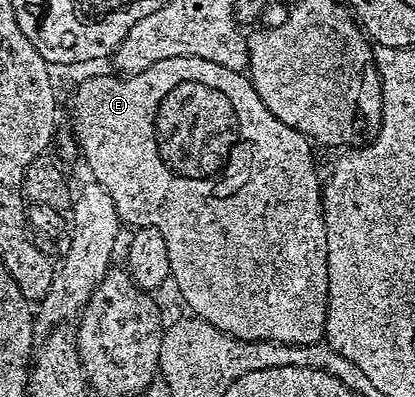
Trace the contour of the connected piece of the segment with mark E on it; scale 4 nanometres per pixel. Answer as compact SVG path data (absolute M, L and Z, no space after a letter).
M171 58L170 60L158 60L158 64L154 64L150 68L146 68L137 74L127 76L117 76L112 74L100 74L97 78L88 78L76 90L76 103L72 106L72 122L76 125L76 138L80 141L80 148L84 152L84 158L88 161L88 170L93 179L102 184L108 192L110 198L114 200L114 206L118 212L121 223L127 224L129 227L137 226L156 226L158 232L162 232L162 236L166 236L166 248L170 252L170 268L172 269L172 278L176 286L180 289L180 294L184 297L184 302L189 306L191 313L195 317L206 320L210 324L214 324L214 328L218 328L222 332L226 332L235 338L241 338L247 342L286 342L289 346L309 346L315 342L321 341L325 337L324 329L328 323L328 261L326 260L326 220L324 219L324 199L322 197L322 174L316 171L316 158L312 155L314 149L313 143L305 134L298 132L294 128L290 128L286 124L282 124L282 120L278 120L270 112L270 108L266 108L266 104L262 104L262 100L258 96L258 92L252 86L251 77L245 76L239 70L231 70L230 68L222 68L218 64L214 64L210 60L202 60L201 58Z

